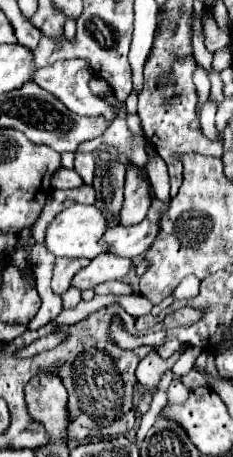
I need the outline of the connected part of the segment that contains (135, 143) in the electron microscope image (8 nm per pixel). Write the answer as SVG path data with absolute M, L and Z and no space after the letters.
M115 119L102 136L80 144L76 150L79 153L90 153L100 150L101 146L116 147L127 158L138 166L144 166L148 155L145 151L144 136L133 135L128 128L126 119Z

